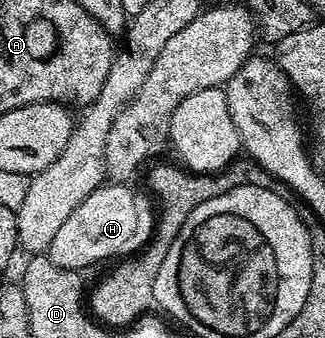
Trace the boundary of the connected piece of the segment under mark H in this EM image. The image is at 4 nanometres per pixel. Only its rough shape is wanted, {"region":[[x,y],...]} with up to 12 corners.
{"region":[[125,182],[94,189],[56,231],[52,264],[137,254],[156,210]]}

